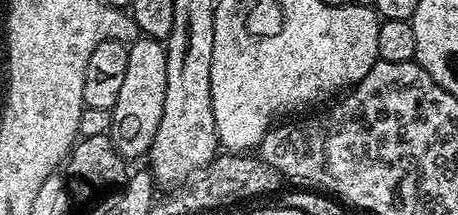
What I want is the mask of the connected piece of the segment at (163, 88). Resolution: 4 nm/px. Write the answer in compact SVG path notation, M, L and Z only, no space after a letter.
M138 38L128 44L127 74L119 88L119 98L109 112L108 137L125 161L148 156L159 117L163 117L163 97L167 97L167 57L165 43L160 39Z

